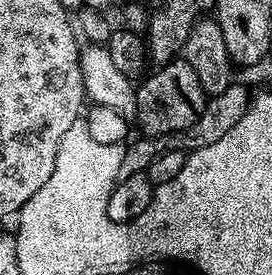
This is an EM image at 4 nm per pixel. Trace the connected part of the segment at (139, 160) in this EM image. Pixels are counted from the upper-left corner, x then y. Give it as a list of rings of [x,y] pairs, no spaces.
[[[233,83],[226,87],[226,91],[209,96],[205,100],[204,110],[200,112],[198,119],[190,127],[182,131],[167,133],[161,137],[141,136],[141,141],[134,142],[132,146],[129,144],[125,148],[122,155],[122,167],[118,167],[118,178],[123,179],[135,173],[144,173],[150,167],[150,163],[154,163],[154,159],[158,159],[158,155],[162,155],[168,149],[191,151],[210,147],[210,143],[222,139],[222,135],[226,135],[226,131],[230,131],[230,127],[234,127],[234,123],[242,119],[242,115],[248,109],[249,100],[250,92],[248,93],[247,87]]]

